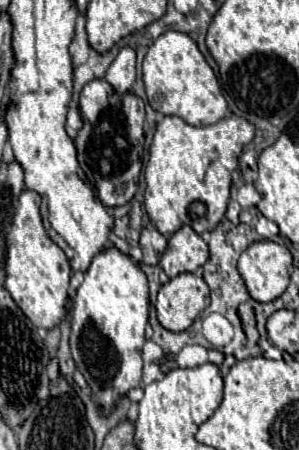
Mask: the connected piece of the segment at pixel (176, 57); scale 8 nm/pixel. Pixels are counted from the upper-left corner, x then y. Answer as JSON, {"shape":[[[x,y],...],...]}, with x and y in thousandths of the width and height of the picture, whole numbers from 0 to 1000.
{"shape":[[[575,64],[548,69],[495,109],[475,140],[475,162],[495,229],[528,251],[589,256],[635,278],[709,278],[729,273],[763,247],[763,229],[709,149],[629,73]]]}

